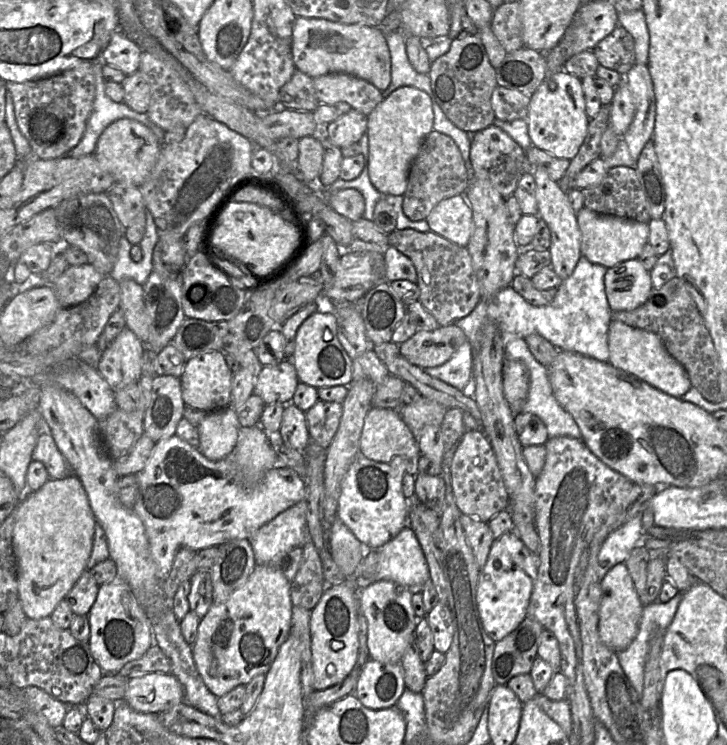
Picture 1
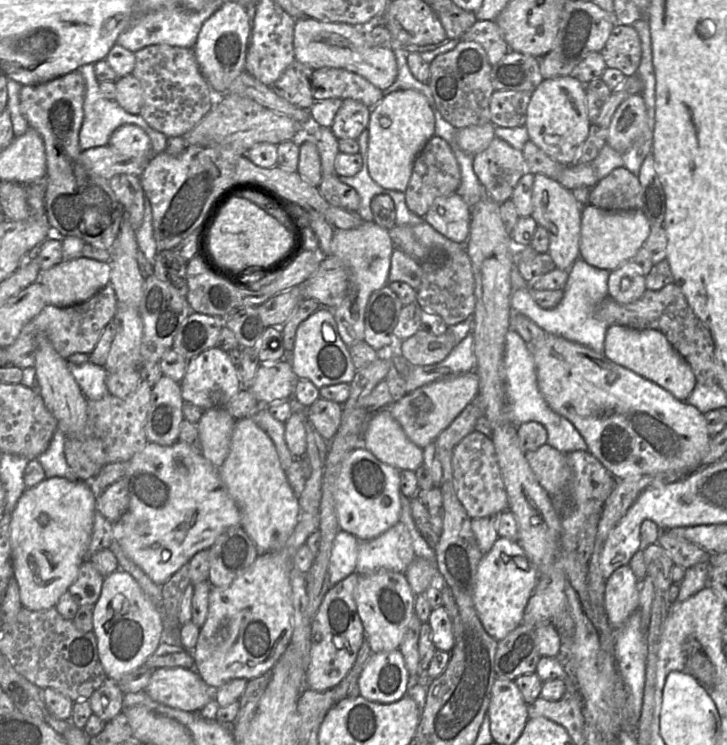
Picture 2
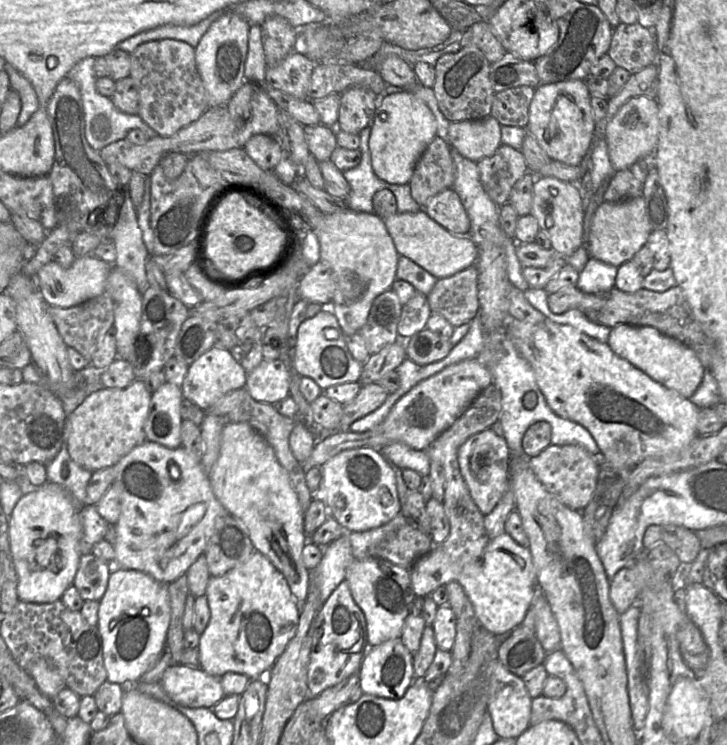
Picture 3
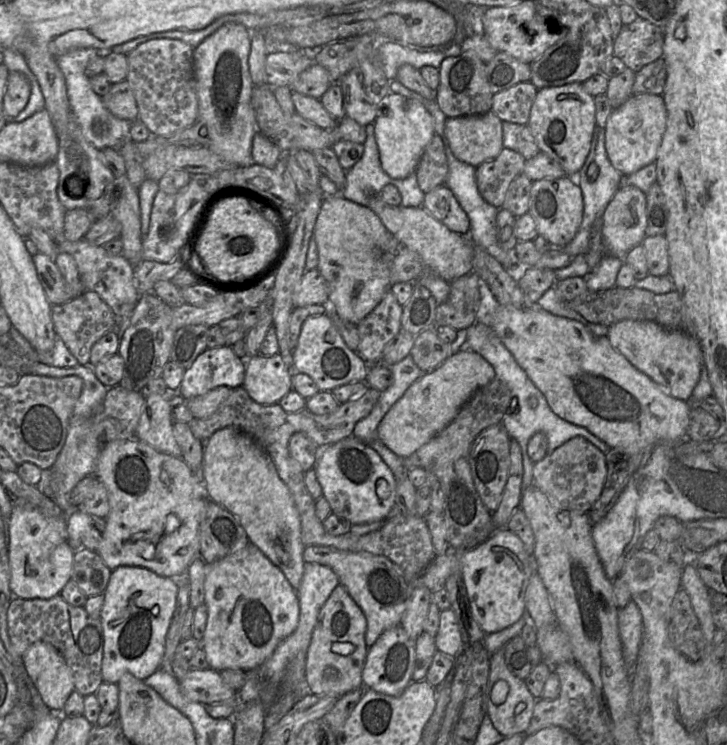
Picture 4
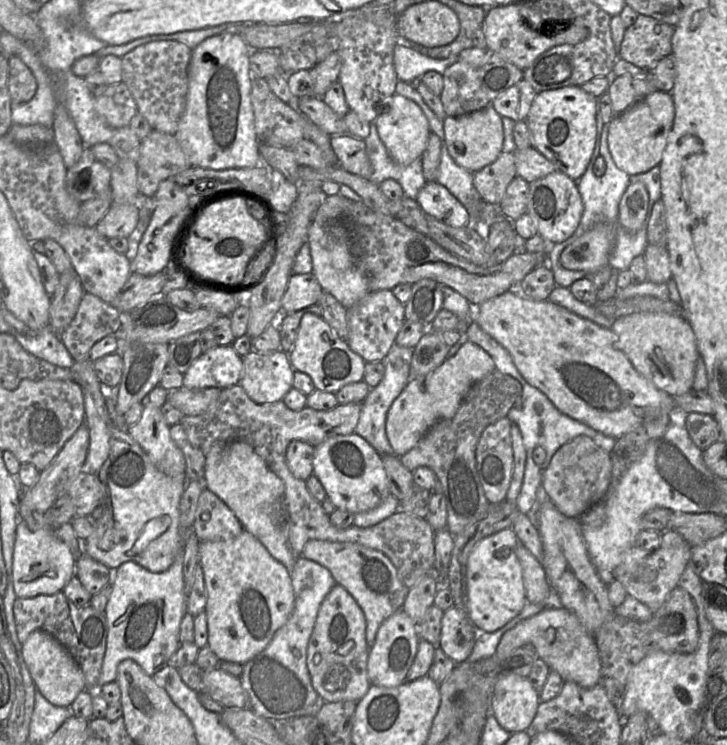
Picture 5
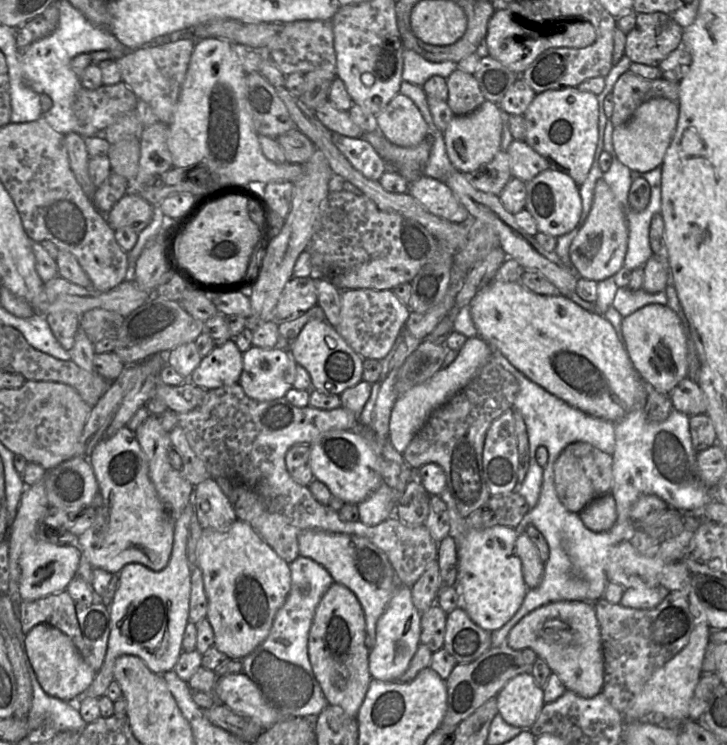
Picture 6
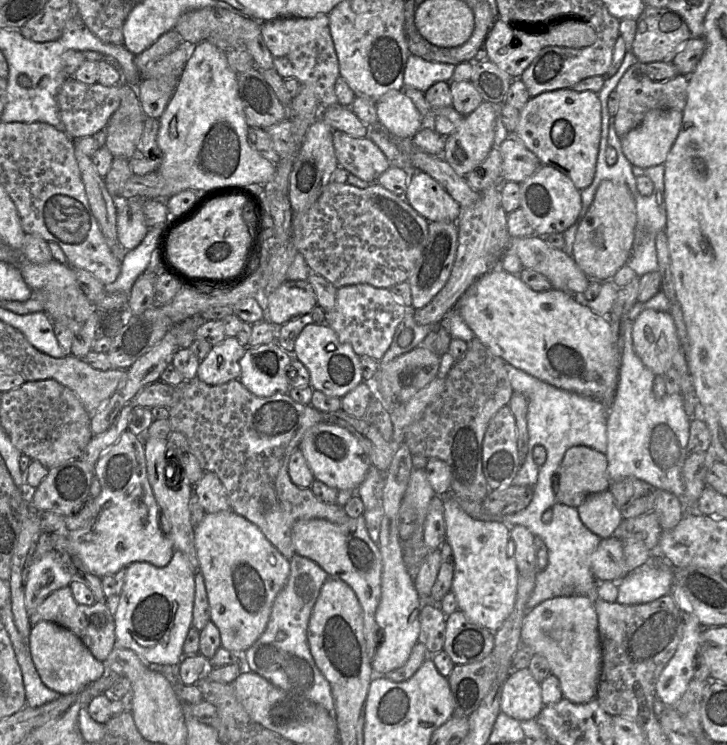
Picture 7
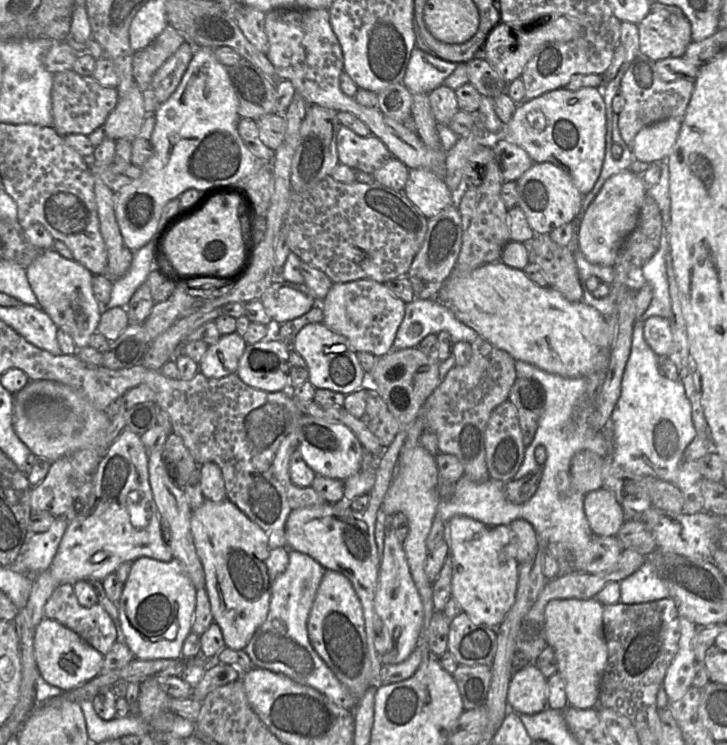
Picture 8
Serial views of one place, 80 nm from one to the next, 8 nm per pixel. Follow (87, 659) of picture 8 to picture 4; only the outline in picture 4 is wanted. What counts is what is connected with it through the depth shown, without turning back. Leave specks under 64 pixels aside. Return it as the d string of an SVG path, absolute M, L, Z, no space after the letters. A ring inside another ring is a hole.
M37 641L24 653L23 661L44 703L50 709L62 710L75 689L72 672L62 655L51 644Z

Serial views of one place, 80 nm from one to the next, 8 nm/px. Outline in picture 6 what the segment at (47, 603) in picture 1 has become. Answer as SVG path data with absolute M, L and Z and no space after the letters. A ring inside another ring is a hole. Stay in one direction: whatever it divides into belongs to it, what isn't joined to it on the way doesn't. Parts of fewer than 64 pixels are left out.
M42 539L25 548L20 557L21 575L19 594L22 601L34 601L53 593L66 590L76 576L79 566L79 552L74 547L58 546Z

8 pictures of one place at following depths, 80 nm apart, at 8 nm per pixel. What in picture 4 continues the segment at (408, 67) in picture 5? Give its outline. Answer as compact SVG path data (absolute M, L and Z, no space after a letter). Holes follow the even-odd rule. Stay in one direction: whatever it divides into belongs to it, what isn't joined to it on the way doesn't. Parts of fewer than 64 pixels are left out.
M386 42L377 48L386 77L391 82L396 79L401 65L409 64L420 70L423 66L438 68L446 57L461 55L461 45L455 44L445 51L422 53L394 42Z

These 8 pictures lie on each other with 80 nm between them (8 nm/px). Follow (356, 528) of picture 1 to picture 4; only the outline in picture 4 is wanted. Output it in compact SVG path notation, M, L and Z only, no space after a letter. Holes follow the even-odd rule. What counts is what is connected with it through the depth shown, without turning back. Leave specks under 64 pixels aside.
M351 436L326 447L319 447L320 453L314 466L323 496L330 504L332 513L345 518L352 525L370 523L385 518L396 505L396 479L392 470L379 454L366 443Z

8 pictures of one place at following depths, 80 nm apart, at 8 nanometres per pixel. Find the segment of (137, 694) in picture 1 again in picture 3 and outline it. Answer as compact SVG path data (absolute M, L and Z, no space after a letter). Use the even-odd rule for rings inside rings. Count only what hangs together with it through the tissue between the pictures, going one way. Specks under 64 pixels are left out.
M171 664L159 683L172 700L190 708L212 708L225 697L220 677L201 668Z

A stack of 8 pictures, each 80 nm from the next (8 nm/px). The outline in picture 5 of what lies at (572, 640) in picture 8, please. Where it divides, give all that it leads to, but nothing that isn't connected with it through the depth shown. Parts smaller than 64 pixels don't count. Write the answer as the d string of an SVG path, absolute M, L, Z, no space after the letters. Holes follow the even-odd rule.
M551 604L533 616L520 621L502 636L495 655L507 658L517 647L532 643L538 658L560 674L564 681L573 681L584 688L592 688L600 682L601 663L595 636L589 632L579 618L559 604Z

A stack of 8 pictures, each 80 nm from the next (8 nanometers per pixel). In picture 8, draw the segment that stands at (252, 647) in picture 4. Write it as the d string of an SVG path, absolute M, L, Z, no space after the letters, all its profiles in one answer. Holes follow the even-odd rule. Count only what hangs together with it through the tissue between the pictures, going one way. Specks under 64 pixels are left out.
M228 498L217 502L205 499L200 507L192 511L190 529L203 566L213 621L220 627L227 648L243 650L267 618L272 583L285 571L289 563L289 549L273 546L265 531Z

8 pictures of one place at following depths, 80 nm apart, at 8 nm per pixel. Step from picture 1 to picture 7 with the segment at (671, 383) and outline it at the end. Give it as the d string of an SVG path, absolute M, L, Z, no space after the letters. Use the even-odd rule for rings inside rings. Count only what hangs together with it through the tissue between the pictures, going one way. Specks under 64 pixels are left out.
M643 310L632 323L633 347L643 364L655 375L673 367L673 358L681 342L672 315L668 311Z

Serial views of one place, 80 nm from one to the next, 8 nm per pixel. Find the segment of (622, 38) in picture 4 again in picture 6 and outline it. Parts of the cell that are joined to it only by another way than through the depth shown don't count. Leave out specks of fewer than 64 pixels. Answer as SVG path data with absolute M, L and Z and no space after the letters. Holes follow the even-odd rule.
M663 12L637 13L634 28L626 34L625 56L632 62L652 66L659 64L682 45L684 28Z

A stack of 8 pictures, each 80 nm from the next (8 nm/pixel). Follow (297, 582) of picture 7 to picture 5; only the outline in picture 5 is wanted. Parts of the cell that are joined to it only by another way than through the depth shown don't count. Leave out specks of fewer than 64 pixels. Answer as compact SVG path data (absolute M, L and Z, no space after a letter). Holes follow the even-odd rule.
M303 556L297 558L291 580L295 603L289 619L275 632L265 649L243 665L240 677L249 698L248 709L270 721L316 716L325 703L313 688L307 668L307 650L320 606L337 583L326 567Z

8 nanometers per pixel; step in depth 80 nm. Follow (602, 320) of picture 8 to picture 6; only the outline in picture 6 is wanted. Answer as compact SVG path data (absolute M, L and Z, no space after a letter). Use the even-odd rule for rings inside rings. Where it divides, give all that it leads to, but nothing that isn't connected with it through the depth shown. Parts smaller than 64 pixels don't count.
M491 281L469 306L479 337L500 351L524 376L572 407L616 423L635 406L645 406L648 385L634 368L610 321L598 312L587 311L562 294L533 293L519 281Z

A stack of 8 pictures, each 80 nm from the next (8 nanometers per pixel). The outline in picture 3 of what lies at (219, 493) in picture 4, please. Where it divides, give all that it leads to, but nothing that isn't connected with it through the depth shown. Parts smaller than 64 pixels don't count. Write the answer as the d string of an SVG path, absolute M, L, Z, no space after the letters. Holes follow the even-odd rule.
M226 423L219 457L209 480L217 500L227 513L246 526L255 550L265 555L283 574L293 597L302 606L309 593L310 571L302 560L309 536L304 531L304 512L297 494L272 446L248 423Z

